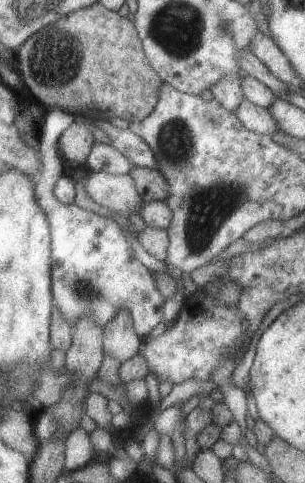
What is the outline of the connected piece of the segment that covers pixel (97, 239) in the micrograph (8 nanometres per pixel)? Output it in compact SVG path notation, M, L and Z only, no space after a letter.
M63 109L50 110L41 129L40 151L43 153L43 173L36 176L37 197L41 209L48 214L52 225L53 295L61 315L71 321L93 317L97 325L105 327L123 309L129 309L135 329L140 337L149 333L163 321L166 297L157 289L153 272L137 257L124 229L111 215L99 215L79 205L64 204L55 195L57 180L63 177L63 153L59 140L63 132L75 123L75 116Z

